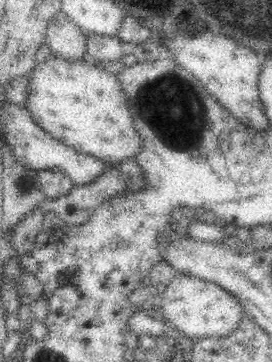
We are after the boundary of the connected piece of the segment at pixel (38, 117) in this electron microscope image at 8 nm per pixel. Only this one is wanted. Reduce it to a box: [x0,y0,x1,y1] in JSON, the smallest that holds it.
[20,55,141,167]

